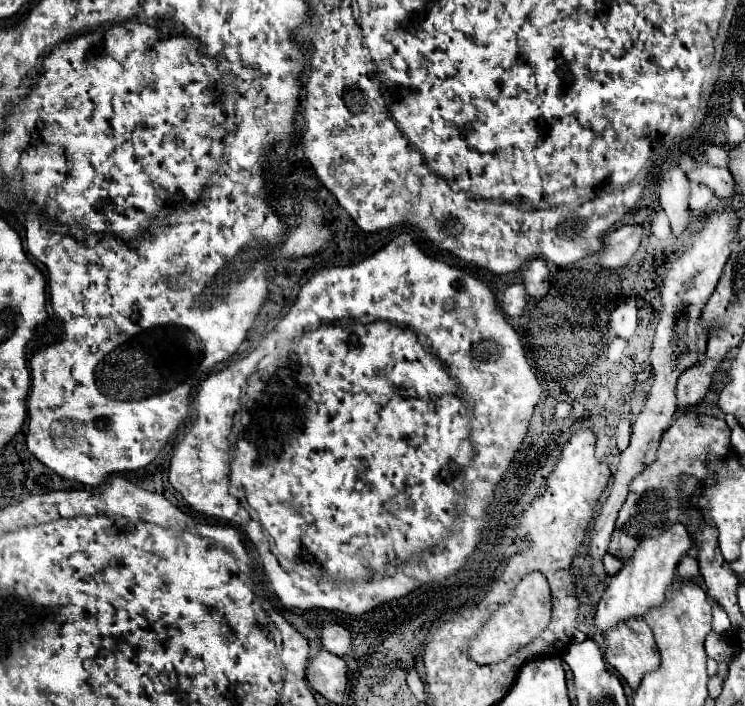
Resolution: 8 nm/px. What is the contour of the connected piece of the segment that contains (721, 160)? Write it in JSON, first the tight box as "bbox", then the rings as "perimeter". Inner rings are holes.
{"bbox":[705,144,729,170],"perimeter":[[[709,144],[707,146],[707,149],[705,150],[705,154],[707,154],[707,159],[709,163],[721,168],[725,168],[725,170],[729,170],[729,156],[728,153],[722,147]]]}

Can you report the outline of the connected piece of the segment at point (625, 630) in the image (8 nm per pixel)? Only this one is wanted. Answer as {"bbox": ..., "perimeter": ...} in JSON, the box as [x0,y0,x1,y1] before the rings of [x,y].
{"bbox":[605,618,659,690],"perimeter":[[[633,618],[609,630],[605,638],[609,642],[607,662],[637,690],[641,678],[659,666],[659,650],[651,628],[643,618]]]}

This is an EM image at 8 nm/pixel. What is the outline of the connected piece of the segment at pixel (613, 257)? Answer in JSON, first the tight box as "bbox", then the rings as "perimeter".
{"bbox":[599,226,643,268],"perimeter":[[[621,226],[605,236],[603,250],[599,252],[599,264],[605,268],[625,266],[639,250],[643,238],[641,226]]]}

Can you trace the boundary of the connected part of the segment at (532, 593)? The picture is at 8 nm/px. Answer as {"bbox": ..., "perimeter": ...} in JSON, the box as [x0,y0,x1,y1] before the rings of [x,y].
{"bbox":[469,572,551,664],"perimeter":[[[531,572],[517,584],[511,602],[495,610],[495,614],[489,618],[481,634],[469,640],[469,656],[477,664],[495,664],[507,660],[511,654],[533,642],[533,638],[537,638],[547,628],[549,620],[551,620],[551,592],[547,578],[541,572]]]}

